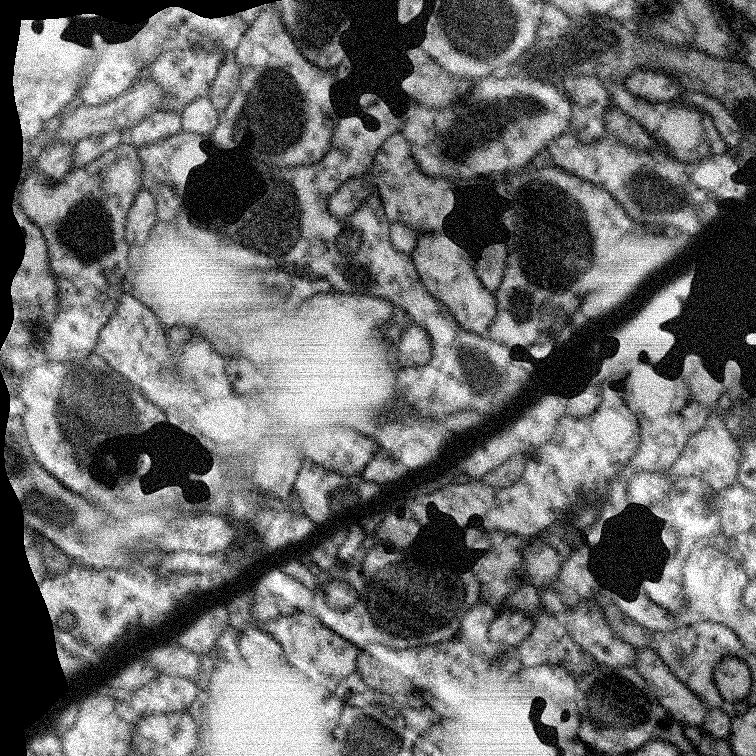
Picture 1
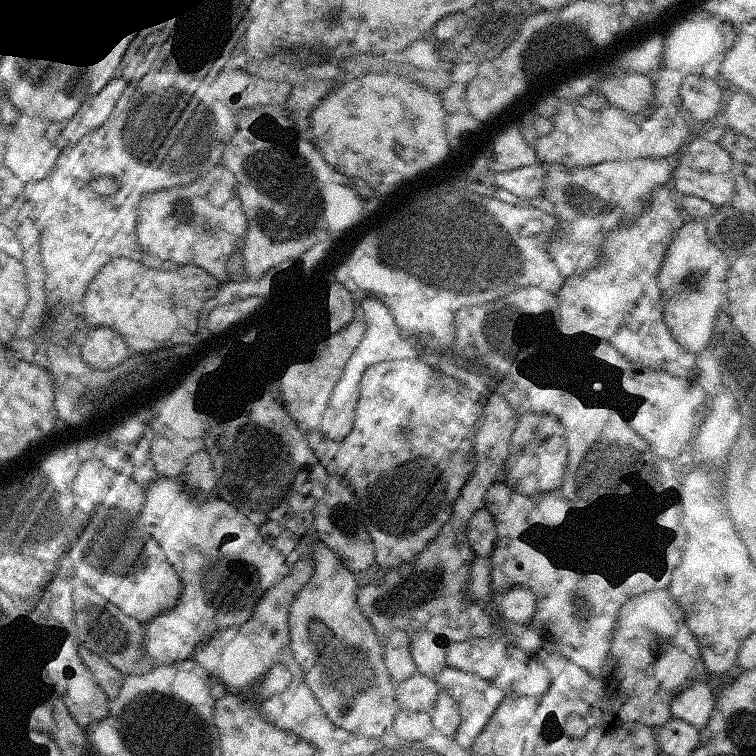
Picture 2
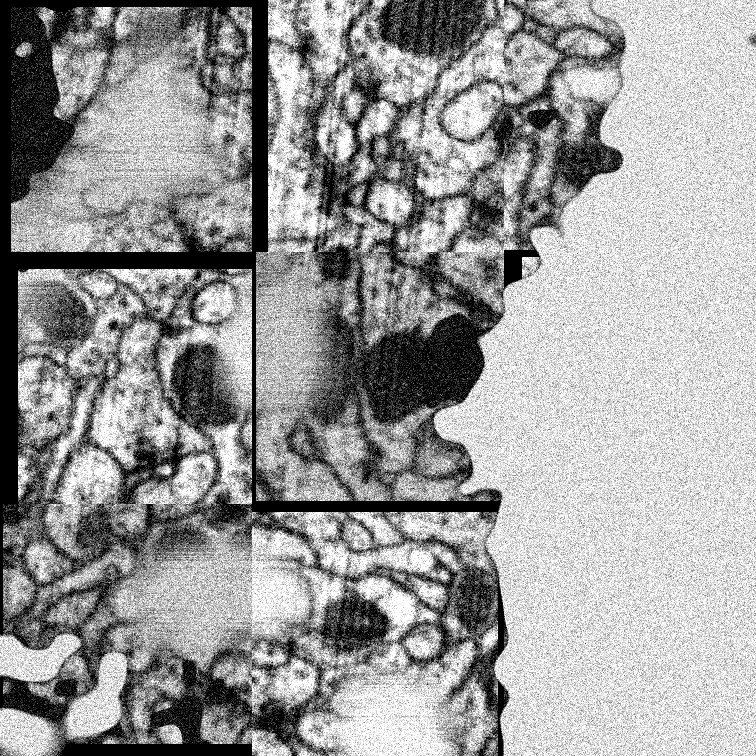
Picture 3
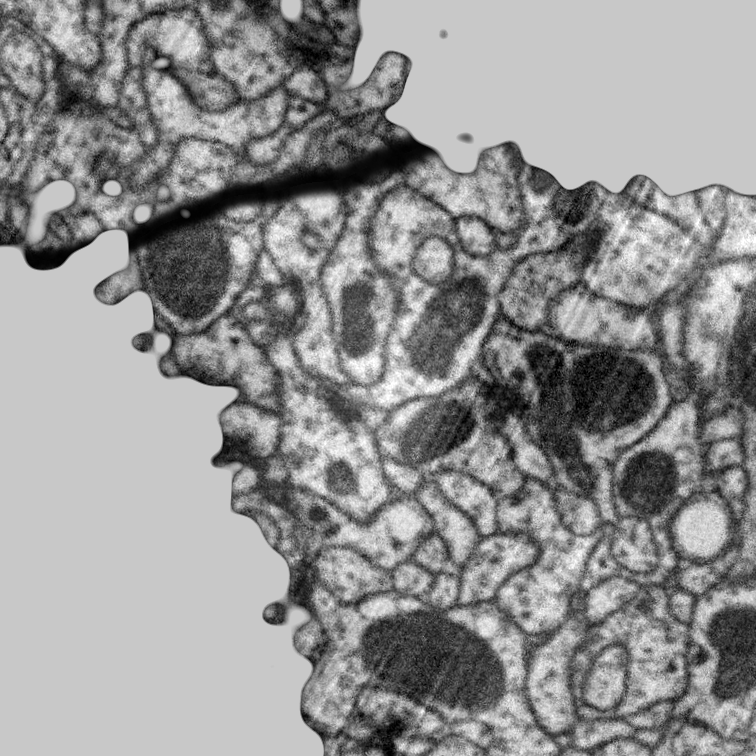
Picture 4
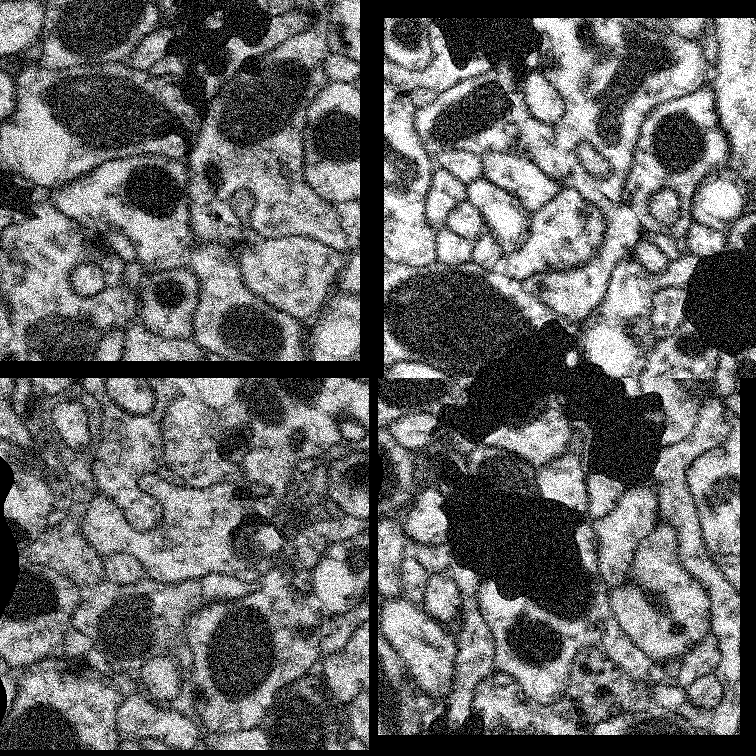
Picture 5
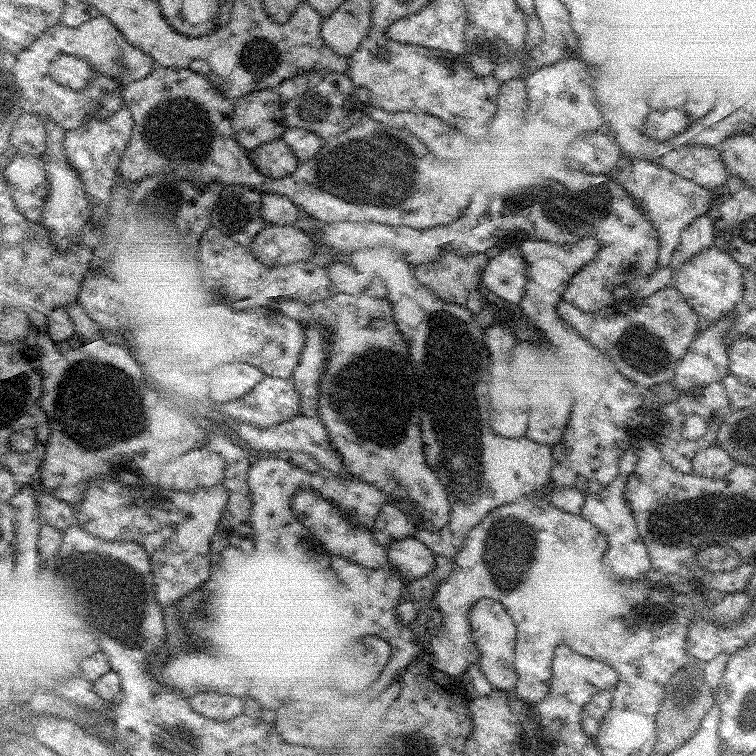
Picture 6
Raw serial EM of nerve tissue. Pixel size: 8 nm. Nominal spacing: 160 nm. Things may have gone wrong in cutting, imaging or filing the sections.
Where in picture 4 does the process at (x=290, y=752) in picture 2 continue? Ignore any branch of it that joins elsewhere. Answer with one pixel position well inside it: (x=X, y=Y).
(x=307, y=523)

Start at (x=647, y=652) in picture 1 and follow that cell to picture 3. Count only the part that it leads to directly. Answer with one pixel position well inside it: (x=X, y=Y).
(x=76, y=609)

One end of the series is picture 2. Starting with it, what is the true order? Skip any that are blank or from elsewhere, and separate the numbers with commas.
2, 5, 4, 1, 3, 6

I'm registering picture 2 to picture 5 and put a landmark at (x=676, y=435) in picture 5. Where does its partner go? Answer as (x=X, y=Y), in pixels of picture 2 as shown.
(x=265, y=567)

